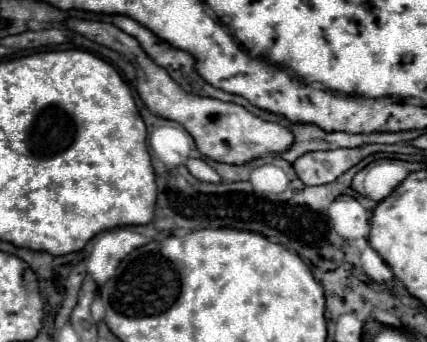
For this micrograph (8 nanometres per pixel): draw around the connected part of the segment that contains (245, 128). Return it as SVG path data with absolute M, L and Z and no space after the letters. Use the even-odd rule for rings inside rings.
M66 19L64 25L70 31L76 31L76 33L88 37L94 43L100 43L104 47L118 51L118 53L124 53L136 67L136 73L138 73L136 89L138 89L138 95L144 101L144 105L150 109L150 113L154 113L156 117L162 117L162 119L182 123L182 127L194 137L196 147L204 157L208 157L212 161L220 161L220 163L244 165L244 163L250 163L264 155L280 155L292 147L294 135L280 123L264 121L236 103L224 103L220 99L186 93L162 67L158 67L156 63L152 63L148 59L148 55L140 49L140 45L134 37L126 35L112 23Z

